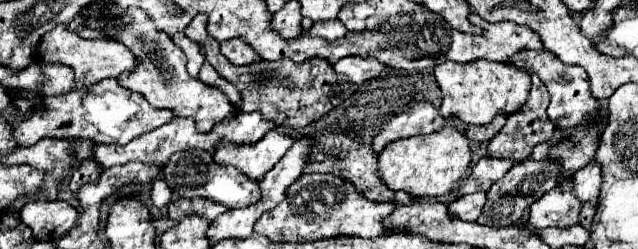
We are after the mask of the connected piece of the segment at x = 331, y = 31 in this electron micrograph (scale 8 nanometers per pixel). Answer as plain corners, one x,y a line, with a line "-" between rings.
337,19
337,21
321,21
321,23
313,23
311,29
305,29
301,31
301,35
307,35
307,37
323,37
327,41
337,41
341,37
345,37
347,29
345,25

